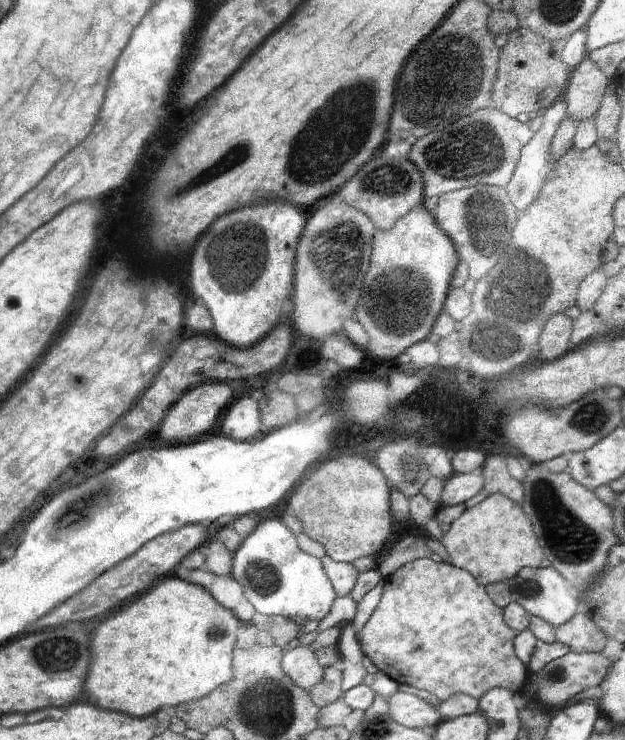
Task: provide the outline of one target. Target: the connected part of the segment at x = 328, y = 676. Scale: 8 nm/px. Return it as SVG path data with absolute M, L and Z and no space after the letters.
M337 664L324 669L325 674L322 682L314 686L309 693L310 698L313 698L319 709L334 704L334 702L342 701L346 694L342 686L342 682L345 682L345 674L342 672L343 666Z

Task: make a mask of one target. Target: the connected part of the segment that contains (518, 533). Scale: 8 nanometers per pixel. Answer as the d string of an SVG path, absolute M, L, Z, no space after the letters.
M498 492L465 509L440 539L448 552L448 561L470 572L483 587L494 582L507 582L524 568L540 568L542 548L536 538L529 515L513 499Z

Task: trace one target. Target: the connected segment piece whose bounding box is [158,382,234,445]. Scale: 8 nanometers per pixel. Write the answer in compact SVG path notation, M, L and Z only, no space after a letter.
M206 382L194 389L189 390L181 397L181 400L173 406L169 414L166 414L165 421L162 422L162 430L159 430L158 436L162 436L164 440L168 440L168 444L174 445L182 443L190 443L204 434L210 434L216 426L216 422L220 422L220 416L226 412L232 400L232 388L228 384L212 384Z

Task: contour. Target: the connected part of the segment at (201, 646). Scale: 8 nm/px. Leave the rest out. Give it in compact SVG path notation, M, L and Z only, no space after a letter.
M176 574L168 575L162 578L162 582L158 582L158 586L149 588L141 595L136 596L133 602L129 602L126 608L118 610L116 618L112 614L112 616L108 616L106 620L102 620L98 624L98 628L94 630L94 670L90 670L90 690L88 690L88 694L92 698L96 698L96 704L102 706L104 710L124 712L127 715L132 714L132 716L138 716L138 718L155 714L162 706L178 706L184 702L204 698L212 690L218 689L218 686L226 685L232 681L232 652L235 652L236 632L238 632L238 618L236 618L236 615L230 609L220 606L209 593L209 589L194 583L189 583Z

